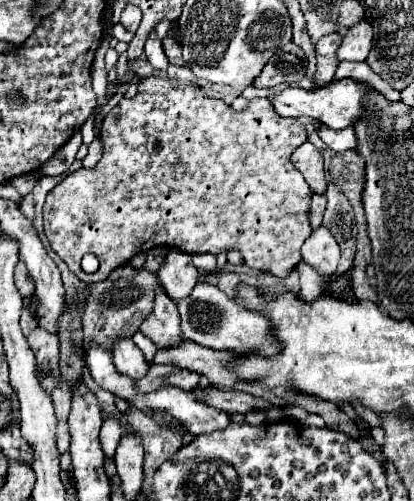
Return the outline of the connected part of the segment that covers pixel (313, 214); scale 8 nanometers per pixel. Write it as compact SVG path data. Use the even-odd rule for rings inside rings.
M313 193L311 195L311 203L309 203L309 221L311 221L313 229L317 229L321 225L323 211L325 211L325 197Z

